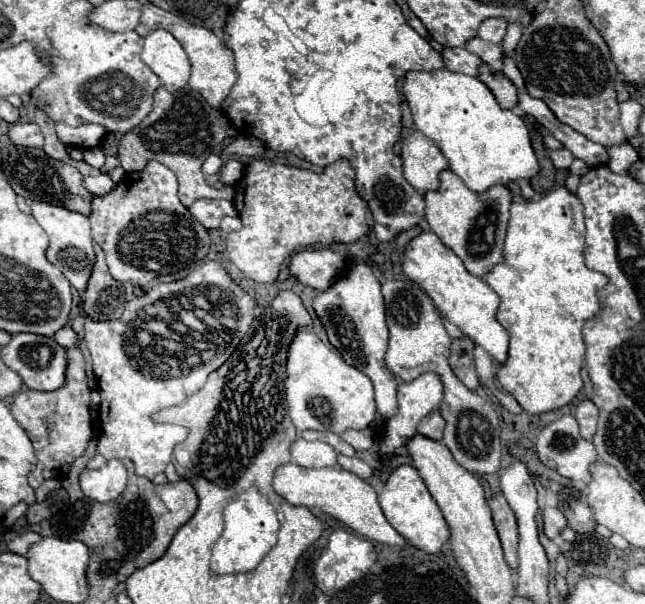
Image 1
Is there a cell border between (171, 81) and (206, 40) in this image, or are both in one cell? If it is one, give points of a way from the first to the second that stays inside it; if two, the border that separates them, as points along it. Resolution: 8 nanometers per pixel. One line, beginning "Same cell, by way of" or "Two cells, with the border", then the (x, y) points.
Two cells, with the border (144, 38), (156, 29), (165, 29), (178, 40), (178, 43), (186, 51), (187, 58), (190, 60), (191, 73), (188, 87)

